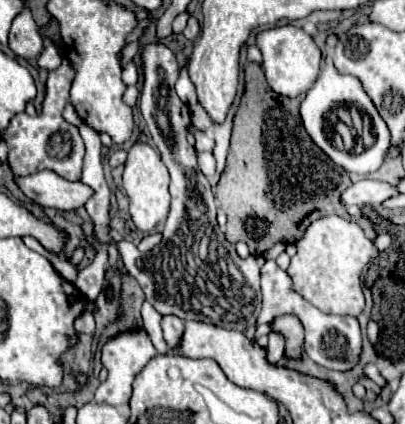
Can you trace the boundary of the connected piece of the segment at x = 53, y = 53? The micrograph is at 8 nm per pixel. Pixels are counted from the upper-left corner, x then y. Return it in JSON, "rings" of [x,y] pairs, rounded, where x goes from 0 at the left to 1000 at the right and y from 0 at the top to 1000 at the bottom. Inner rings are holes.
{"rings":[[[131,104],[116,108],[96,132],[96,156],[111,160],[111,165],[136,165],[136,160],[151,156],[151,146],[156,146],[156,137],[151,137],[146,118]]]}

